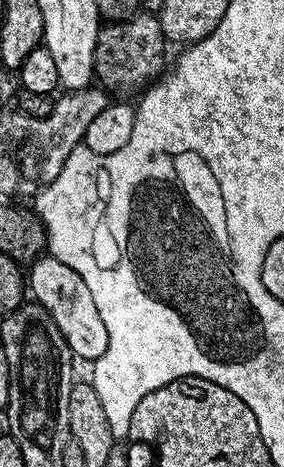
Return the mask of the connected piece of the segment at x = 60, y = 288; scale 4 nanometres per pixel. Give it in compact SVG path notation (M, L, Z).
M51 257L35 260L30 270L26 275L26 283L30 288L31 298L44 307L46 313L50 313L73 356L77 360L88 359L87 361L102 357L108 344L106 324L98 313L98 305L94 305L94 296L90 294L86 281L82 281L82 277L78 277L78 273L70 269L70 265L62 265L62 261Z

